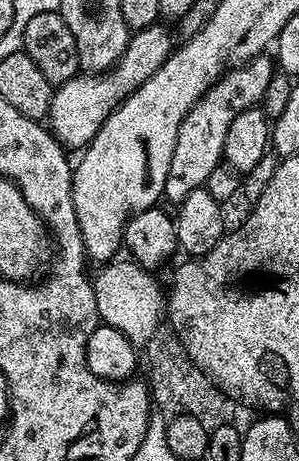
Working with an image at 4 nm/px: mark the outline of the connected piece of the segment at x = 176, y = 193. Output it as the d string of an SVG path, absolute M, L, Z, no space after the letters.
M259 57L227 70L221 79L217 79L202 94L196 105L192 105L192 109L180 125L176 149L172 152L172 165L168 168L164 195L167 200L171 199L171 204L183 203L188 193L192 193L192 189L209 184L208 181L213 177L218 163L223 162L224 141L230 124L242 110L261 104L264 93L276 73L275 64L271 60L270 63L266 57Z

